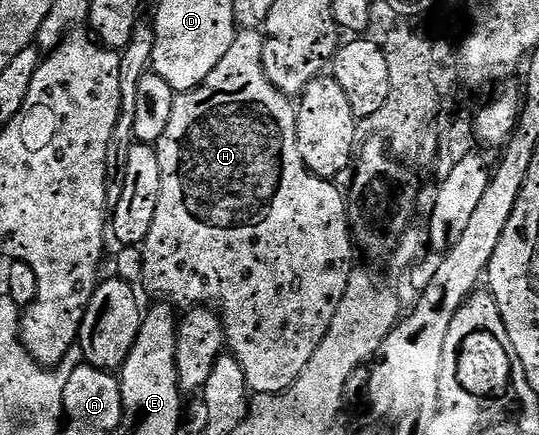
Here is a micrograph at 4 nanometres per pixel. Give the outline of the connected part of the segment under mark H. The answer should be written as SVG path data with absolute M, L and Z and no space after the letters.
M243 29L235 32L232 47L228 47L224 59L220 59L220 63L212 67L212 75L208 75L204 83L200 83L189 93L180 93L175 96L168 127L164 127L164 135L160 135L156 143L160 159L160 203L156 203L156 219L152 219L152 231L148 231L148 239L140 246L144 259L141 288L146 288L154 299L161 299L182 311L195 307L213 306L220 314L222 325L226 328L226 344L229 352L244 369L247 387L254 395L284 393L294 387L304 367L308 367L312 355L316 355L316 347L320 347L340 307L340 299L344 299L348 279L356 265L354 262L356 246L350 232L350 211L347 198L343 190L341 193L334 186L337 184L333 180L314 176L309 167L300 159L300 147L296 135L298 110L295 102L278 90L268 79L262 62L263 55L264 37L259 30Z

